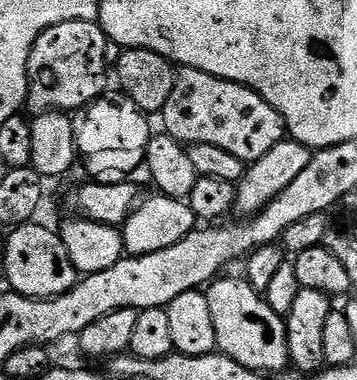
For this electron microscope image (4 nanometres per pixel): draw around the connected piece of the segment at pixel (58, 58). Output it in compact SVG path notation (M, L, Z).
M68 21L40 33L40 37L32 45L32 53L28 57L25 110L30 113L41 113L43 111L74 113L94 102L105 92L102 90L106 87L106 71L108 75L106 47L108 48L108 40L97 22Z

